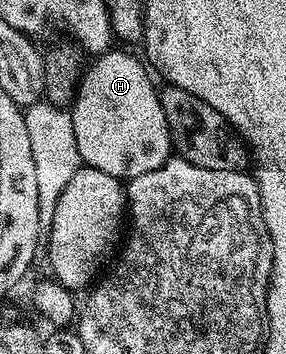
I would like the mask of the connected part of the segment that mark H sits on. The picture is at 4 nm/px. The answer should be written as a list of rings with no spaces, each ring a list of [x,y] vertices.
[[[109,50],[97,55],[92,65],[87,65],[80,78],[80,89],[70,105],[74,122],[74,142],[78,142],[78,154],[83,167],[100,170],[113,180],[127,182],[138,178],[138,174],[150,174],[150,170],[158,170],[173,155],[172,135],[166,126],[166,114],[162,114],[160,93],[157,85],[152,85],[144,64],[136,56],[128,52]]]

